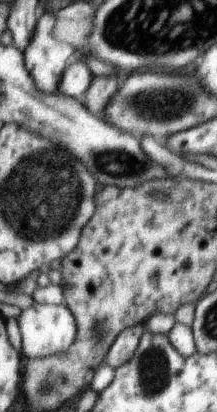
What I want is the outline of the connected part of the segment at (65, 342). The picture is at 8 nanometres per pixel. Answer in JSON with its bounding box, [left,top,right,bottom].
[18,303,79,359]

